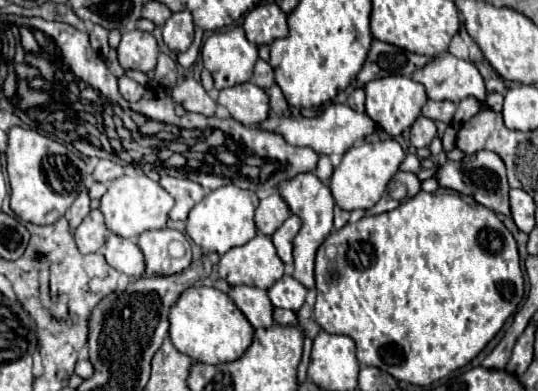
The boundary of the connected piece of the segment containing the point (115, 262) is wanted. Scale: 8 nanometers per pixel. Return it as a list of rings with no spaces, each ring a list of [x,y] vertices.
[[[109,235],[103,247],[103,257],[107,263],[117,269],[119,273],[125,273],[129,277],[141,277],[145,271],[143,263],[143,253],[139,251],[137,243],[119,237],[119,235]]]

